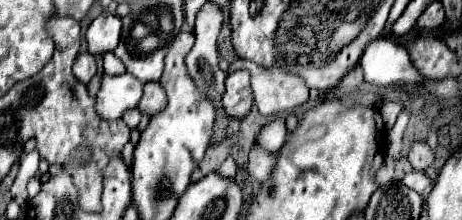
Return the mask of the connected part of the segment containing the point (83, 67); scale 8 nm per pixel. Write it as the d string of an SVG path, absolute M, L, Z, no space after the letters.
M89 51L83 53L83 55L79 55L75 59L75 63L73 63L73 73L75 73L75 77L81 83L87 85L91 81L91 77L97 73L97 59L95 59L95 55L91 55Z

